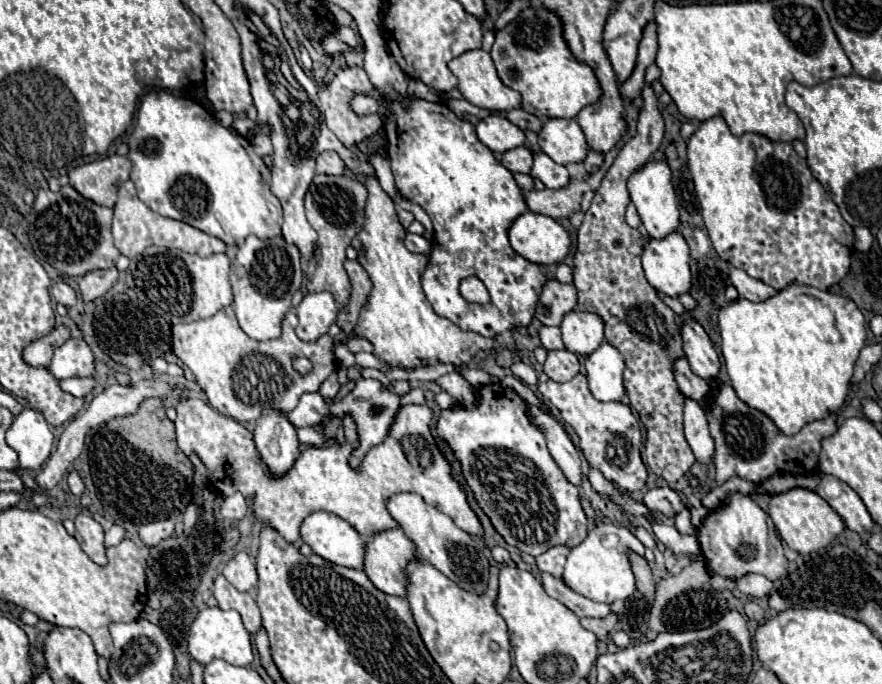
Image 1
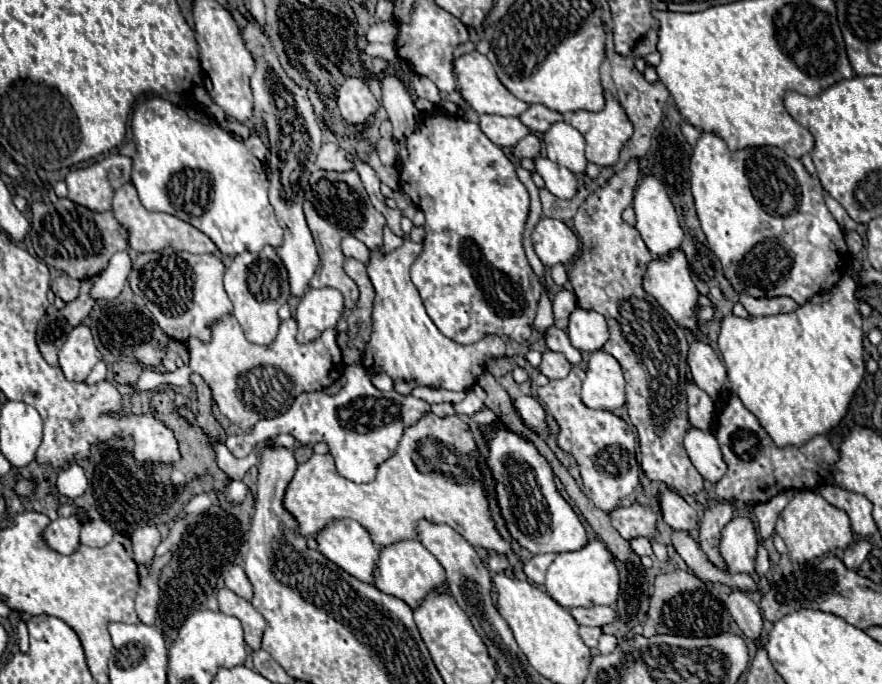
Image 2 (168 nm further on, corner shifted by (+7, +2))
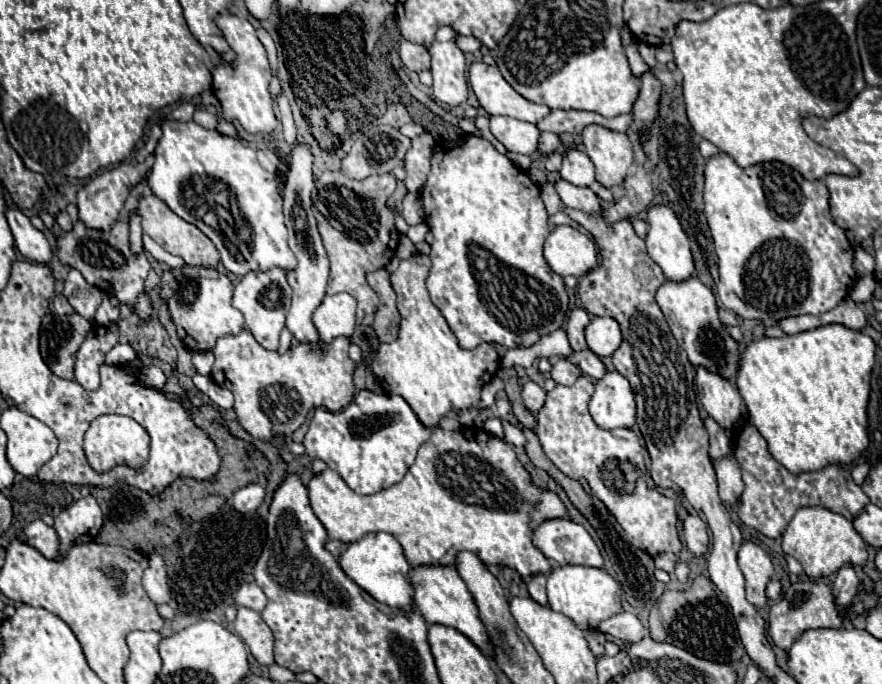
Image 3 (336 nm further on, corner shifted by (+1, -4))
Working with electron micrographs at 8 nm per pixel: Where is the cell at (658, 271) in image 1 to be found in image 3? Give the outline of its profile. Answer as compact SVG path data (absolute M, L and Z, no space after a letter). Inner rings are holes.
M689 278L685 282L667 282L657 290L657 304L663 310L665 320L671 328L675 340L687 352L689 362L695 368L703 366L703 368L711 370L713 374L719 374L733 382L739 372L741 352L739 352L737 340L733 340L729 336L727 328L719 320L717 302L715 302L713 292L705 284L701 284L697 278Z

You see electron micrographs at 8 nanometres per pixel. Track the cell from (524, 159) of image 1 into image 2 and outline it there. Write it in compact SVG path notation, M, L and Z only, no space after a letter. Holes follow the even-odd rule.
M527 134L521 142L517 142L511 150L515 160L523 160L523 158L537 158L541 154L541 140L535 134Z

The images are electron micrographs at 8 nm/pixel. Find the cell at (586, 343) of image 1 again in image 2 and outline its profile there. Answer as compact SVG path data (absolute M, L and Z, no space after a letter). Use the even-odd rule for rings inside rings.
M577 308L569 316L567 336L577 350L595 352L595 350L603 348L603 344L607 342L609 330L607 330L607 322L601 314L593 312L593 310Z

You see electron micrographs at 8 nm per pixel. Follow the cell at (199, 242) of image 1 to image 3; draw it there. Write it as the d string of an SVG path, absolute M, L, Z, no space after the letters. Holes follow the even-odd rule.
M155 194L145 196L139 206L137 212L143 218L143 234L151 236L159 246L163 246L167 252L181 256L189 266L203 266L203 268L215 268L219 264L219 252L213 246L213 242L197 228L191 226L189 222L185 222L183 218L179 218L165 202L159 202L159 198L155 198Z

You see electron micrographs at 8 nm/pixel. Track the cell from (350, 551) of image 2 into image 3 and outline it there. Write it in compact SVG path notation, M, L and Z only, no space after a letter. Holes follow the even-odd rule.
M385 532L367 534L361 540L349 544L349 548L339 556L339 564L345 574L355 580L365 592L369 592L375 600L401 610L413 610L413 586L409 582L411 564L407 562L403 548L399 542Z

